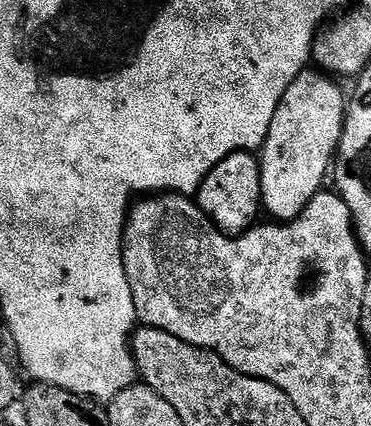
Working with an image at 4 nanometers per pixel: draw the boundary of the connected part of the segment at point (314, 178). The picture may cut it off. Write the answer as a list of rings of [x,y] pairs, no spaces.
[[[304,71],[297,78],[294,79],[293,83],[289,85],[289,89],[286,90],[285,97],[282,98],[281,105],[278,106],[277,113],[274,114],[273,122],[270,126],[269,133],[266,135],[266,141],[263,143],[261,152],[259,155],[260,167],[262,169],[262,195],[264,210],[267,210],[272,214],[270,215],[274,220],[278,222],[291,222],[294,219],[299,218],[308,204],[311,203],[313,197],[322,190],[324,186],[324,179],[329,175],[330,169],[332,168],[336,153],[340,143],[340,137],[343,135],[344,121],[346,119],[346,108],[347,101],[339,88],[335,87],[334,83],[328,76],[321,74],[320,72],[310,73],[310,71]]]

